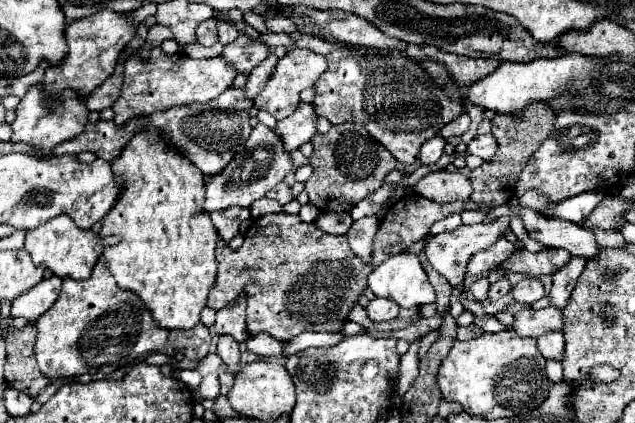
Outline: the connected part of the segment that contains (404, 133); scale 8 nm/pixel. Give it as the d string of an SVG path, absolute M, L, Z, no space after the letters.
M287 16L265 18L265 22L271 32L293 36L293 46L309 48L327 58L329 66L315 84L317 94L313 104L317 108L317 116L325 116L331 124L365 124L369 134L381 142L397 162L415 164L419 148L463 112L461 98L445 96L445 92L441 92L437 84L433 84L433 80L429 80L429 76L425 76L425 72L421 72L417 64L401 52L391 52L393 56L359 56L357 48L339 42L325 42L313 34L299 32Z

